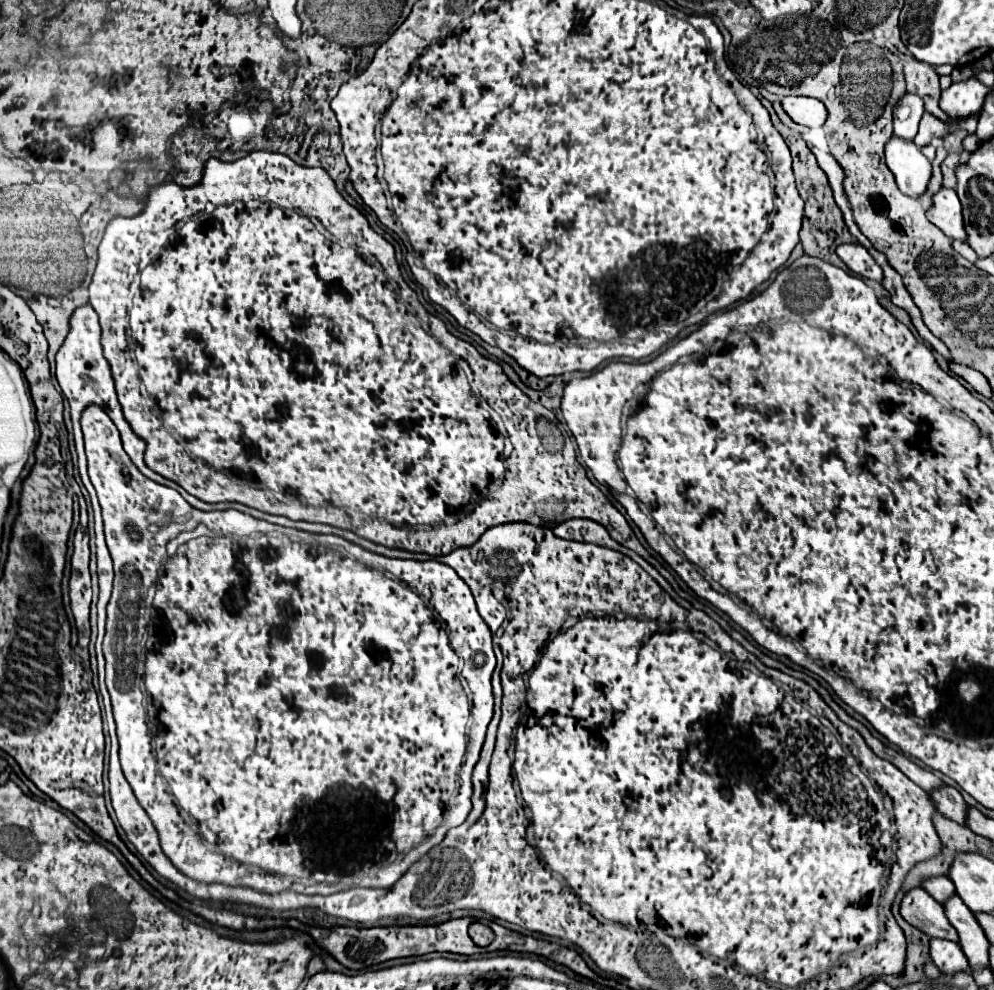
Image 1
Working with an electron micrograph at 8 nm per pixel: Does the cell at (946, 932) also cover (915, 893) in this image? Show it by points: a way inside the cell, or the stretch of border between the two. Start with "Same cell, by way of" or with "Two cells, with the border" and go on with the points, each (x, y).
Same cell, by way of (944, 933), (933, 929)

